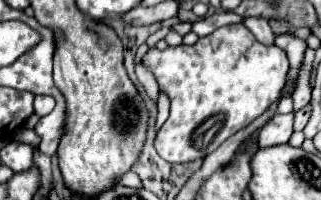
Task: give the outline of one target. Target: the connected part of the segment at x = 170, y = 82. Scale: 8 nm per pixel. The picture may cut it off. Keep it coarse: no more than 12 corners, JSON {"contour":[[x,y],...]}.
{"contour":[[243,24],[143,62],[171,100],[155,150],[205,158],[279,96],[285,52]]}

